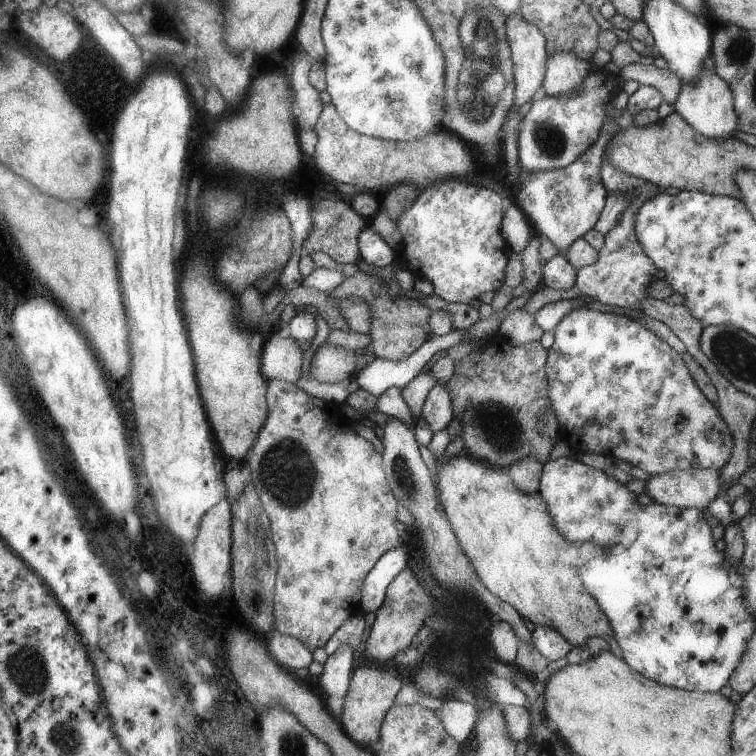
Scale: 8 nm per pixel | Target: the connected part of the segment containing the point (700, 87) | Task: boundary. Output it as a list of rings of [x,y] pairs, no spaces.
[[[706,69],[701,73],[700,81],[696,85],[682,83],[674,111],[690,123],[699,134],[710,139],[734,138],[735,132],[740,130],[740,116],[734,110],[734,96],[729,85],[717,73]]]

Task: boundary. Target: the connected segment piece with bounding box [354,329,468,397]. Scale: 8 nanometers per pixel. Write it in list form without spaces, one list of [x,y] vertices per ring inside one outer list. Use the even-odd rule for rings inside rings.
[[[452,330],[444,336],[433,335],[418,350],[414,351],[402,362],[390,362],[389,360],[374,359],[370,364],[364,366],[354,379],[359,388],[382,397],[382,394],[391,386],[404,388],[414,376],[422,372],[422,368],[440,352],[456,346],[466,338],[468,330]]]

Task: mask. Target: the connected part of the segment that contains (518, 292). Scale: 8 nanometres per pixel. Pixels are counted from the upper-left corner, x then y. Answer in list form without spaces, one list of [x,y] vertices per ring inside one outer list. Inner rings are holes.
[[[535,232],[526,249],[519,256],[523,265],[523,282],[521,286],[513,288],[514,297],[520,297],[530,290],[537,290],[536,287],[542,279],[541,257],[539,256],[542,239],[543,237]]]

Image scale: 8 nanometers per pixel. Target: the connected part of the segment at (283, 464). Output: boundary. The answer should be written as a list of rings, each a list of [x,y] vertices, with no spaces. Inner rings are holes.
[[[268,379],[268,406],[270,407],[270,415],[268,416],[264,429],[260,430],[259,440],[252,446],[251,452],[248,454],[242,463],[245,472],[248,474],[248,479],[258,496],[266,514],[270,520],[268,526],[271,527],[272,542],[274,542],[274,550],[276,552],[278,570],[275,580],[275,595],[274,595],[274,626],[280,634],[298,638],[310,648],[316,650],[323,647],[332,635],[352,616],[352,614],[361,611],[360,597],[363,589],[363,582],[366,580],[368,573],[378,564],[379,558],[387,553],[388,550],[396,548],[400,544],[400,534],[394,526],[396,522],[396,495],[392,498],[392,489],[390,482],[386,482],[384,469],[382,468],[382,454],[374,450],[374,446],[364,440],[362,436],[356,434],[351,427],[350,419],[341,409],[341,404],[333,404],[328,401],[316,398],[309,393],[306,393],[301,388],[298,388],[296,383],[289,383],[278,379]]]

